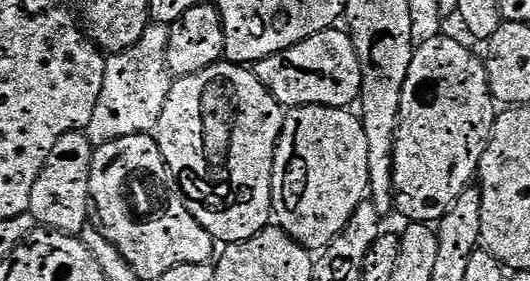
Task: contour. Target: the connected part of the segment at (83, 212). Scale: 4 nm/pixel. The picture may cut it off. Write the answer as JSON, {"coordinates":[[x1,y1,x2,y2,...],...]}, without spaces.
{"coordinates":[[72,130,56,143,56,149,48,157,36,185,32,187,30,211,43,228,77,236,91,222,92,200,90,178,95,146,85,133]]}

